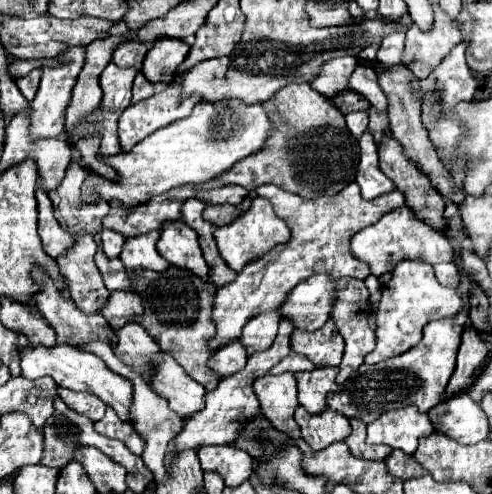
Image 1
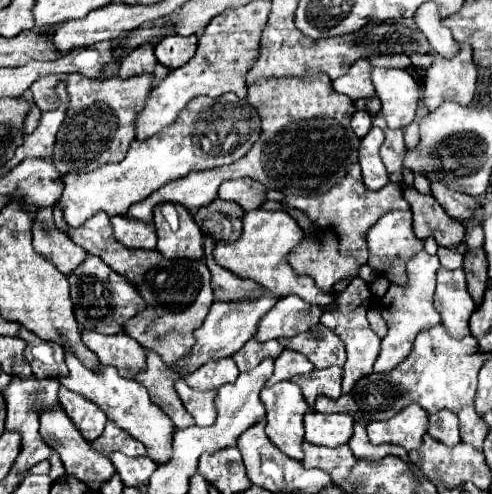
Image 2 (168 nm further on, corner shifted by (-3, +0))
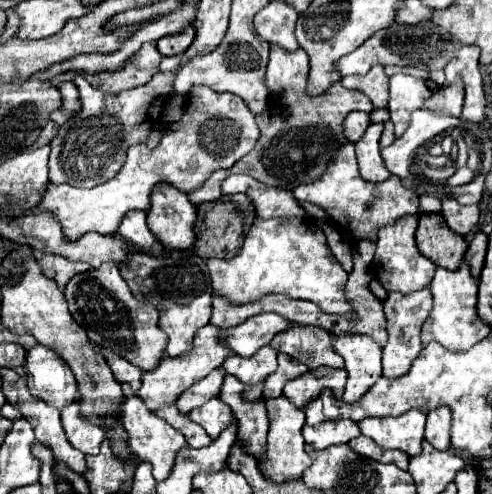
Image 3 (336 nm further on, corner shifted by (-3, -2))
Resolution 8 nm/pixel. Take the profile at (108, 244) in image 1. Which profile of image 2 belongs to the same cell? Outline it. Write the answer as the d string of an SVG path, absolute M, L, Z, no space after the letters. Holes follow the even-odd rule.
M114 216L110 218L110 222L116 240L122 242L126 248L144 248L144 250L156 248L156 232L150 222L132 220L128 216Z

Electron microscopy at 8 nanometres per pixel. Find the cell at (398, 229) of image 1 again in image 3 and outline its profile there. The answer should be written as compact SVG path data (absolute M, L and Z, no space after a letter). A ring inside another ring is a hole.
M406 216L396 220L390 226L382 226L378 232L378 242L376 242L376 254L374 254L374 274L378 278L378 282L388 290L396 290L402 294L410 294L416 290L422 290L424 286L430 284L436 264L430 262L426 256L422 256L418 252L418 246L414 242L414 232L418 226L418 218L416 216Z

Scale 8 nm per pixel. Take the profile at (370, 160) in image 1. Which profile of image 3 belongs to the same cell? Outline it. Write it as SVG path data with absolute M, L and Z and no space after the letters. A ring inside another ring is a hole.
M370 124L366 134L356 142L356 158L358 158L360 176L368 182L384 182L390 176L378 148L382 130L384 130L382 124Z

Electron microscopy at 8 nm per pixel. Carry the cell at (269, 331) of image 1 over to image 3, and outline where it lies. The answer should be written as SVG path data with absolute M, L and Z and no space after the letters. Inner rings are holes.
M264 346L250 358L242 358L242 356L234 354L234 356L226 358L226 362L222 366L228 374L236 376L240 382L256 384L276 370L276 354L278 354L276 350L272 350L270 346Z

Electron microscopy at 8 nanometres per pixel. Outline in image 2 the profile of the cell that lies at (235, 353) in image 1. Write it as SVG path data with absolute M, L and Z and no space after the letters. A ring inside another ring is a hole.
M222 358L222 360L212 360L198 368L196 372L184 376L186 384L194 390L216 390L222 384L234 382L238 378L238 368L232 358Z

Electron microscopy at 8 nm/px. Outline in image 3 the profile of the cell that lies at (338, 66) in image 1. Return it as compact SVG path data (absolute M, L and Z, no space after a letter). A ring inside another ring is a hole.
M380 64L372 66L364 76L346 76L342 80L342 86L364 92L372 100L374 108L386 108L388 104L388 76Z

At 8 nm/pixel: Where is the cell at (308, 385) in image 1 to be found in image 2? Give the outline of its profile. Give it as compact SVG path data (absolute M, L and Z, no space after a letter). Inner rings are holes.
M332 366L326 370L312 370L310 374L302 374L302 376L292 378L292 382L300 386L302 396L312 410L312 404L316 402L316 396L320 396L320 394L324 394L332 400L340 398L340 394L342 394L342 390L340 390L342 368Z

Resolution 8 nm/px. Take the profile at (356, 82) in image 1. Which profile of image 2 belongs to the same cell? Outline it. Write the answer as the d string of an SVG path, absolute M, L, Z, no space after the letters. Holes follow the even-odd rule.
M374 68L372 82L376 96L382 100L382 114L386 116L388 128L404 128L416 116L416 106L420 100L420 86L406 70Z

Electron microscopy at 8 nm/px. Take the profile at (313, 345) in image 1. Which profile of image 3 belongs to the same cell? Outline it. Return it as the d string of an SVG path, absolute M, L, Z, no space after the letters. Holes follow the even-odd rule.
M294 326L274 336L270 346L284 352L308 368L342 368L344 360L332 350L332 336L318 326Z

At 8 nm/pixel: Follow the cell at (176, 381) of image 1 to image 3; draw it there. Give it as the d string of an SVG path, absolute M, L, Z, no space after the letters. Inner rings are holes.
M218 396L210 398L204 406L198 406L196 410L190 410L190 420L200 424L210 438L218 438L218 434L232 422L232 410L226 402L222 402Z

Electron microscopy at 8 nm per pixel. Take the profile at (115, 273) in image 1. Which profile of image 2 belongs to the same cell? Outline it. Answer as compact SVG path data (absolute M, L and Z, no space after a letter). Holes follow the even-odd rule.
M54 208L54 222L68 234L74 244L82 246L88 254L102 258L112 270L124 274L142 294L148 308L124 324L128 336L140 342L144 348L156 352L166 364L174 364L180 356L186 356L194 346L194 330L204 322L214 296L210 288L210 270L204 260L168 260L158 250L136 250L126 248L114 238L108 214L100 212L80 228L68 228L62 212Z

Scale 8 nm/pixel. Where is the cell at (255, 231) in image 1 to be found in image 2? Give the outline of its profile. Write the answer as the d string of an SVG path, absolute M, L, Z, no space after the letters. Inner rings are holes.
M258 208L244 216L244 230L236 242L232 242L232 244L220 242L214 248L214 260L222 268L230 270L232 274L236 274L240 278L250 278L250 280L262 284L266 290L270 290L278 298L294 294L294 296L300 296L302 300L306 300L308 304L326 306L334 300L334 294L328 294L328 292L322 292L320 288L316 288L316 282L310 276L296 274L288 262L288 254L302 242L302 238L304 238L304 232L290 214L286 214L282 210Z

